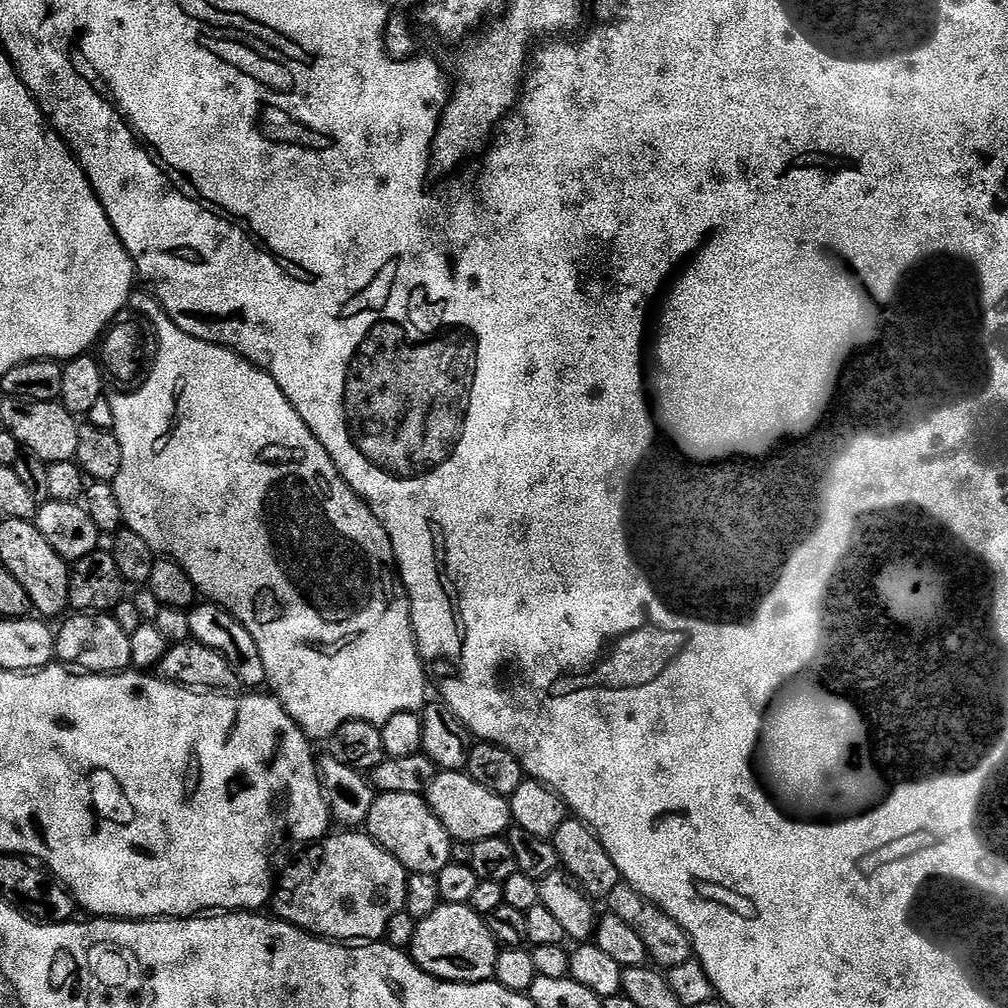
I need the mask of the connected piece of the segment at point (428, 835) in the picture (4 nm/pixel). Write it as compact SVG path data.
M386 794L377 795L374 806L370 806L370 814L366 821L366 831L369 836L382 846L408 873L434 874L435 876L447 865L453 863L451 858L451 846L453 838L438 822L432 807L428 805L427 799L418 794Z

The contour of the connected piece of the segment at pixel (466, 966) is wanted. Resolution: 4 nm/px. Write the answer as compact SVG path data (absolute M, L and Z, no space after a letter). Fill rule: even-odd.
M440 903L430 914L430 918L422 918L414 930L414 938L410 955L422 971L439 980L451 980L453 984L483 984L491 981L496 974L496 954L498 945L490 934L488 922L467 904Z

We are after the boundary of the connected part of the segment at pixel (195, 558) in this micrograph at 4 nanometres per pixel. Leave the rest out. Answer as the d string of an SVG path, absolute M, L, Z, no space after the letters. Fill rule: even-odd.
M133 291L130 308L137 316L143 316L156 334L152 369L148 371L148 379L135 390L124 390L121 391L124 392L121 396L111 397L114 414L112 431L116 433L118 446L122 446L122 470L118 470L114 487L118 494L118 506L122 506L124 524L134 530L134 534L141 536L153 553L180 564L182 570L190 574L190 582L194 582L201 597L225 608L235 620L246 626L246 630L250 630L250 638L254 638L258 645L258 654L262 654L262 666L266 666L267 683L272 684L273 688L271 691L309 741L327 741L334 734L334 730L338 730L338 726L342 726L342 722L347 720L365 720L379 726L394 718L394 714L420 712L426 704L426 664L420 658L420 651L416 649L408 589L400 581L400 573L396 570L396 556L392 552L392 543L382 522L372 513L367 502L344 481L330 454L326 454L322 442L314 438L306 422L302 422L298 410L290 406L286 394L282 394L278 382L274 382L270 374L266 374L261 368L255 368L252 363L242 359L237 352L231 352L229 348L186 334L186 330L182 330L168 317L156 297L144 292Z

